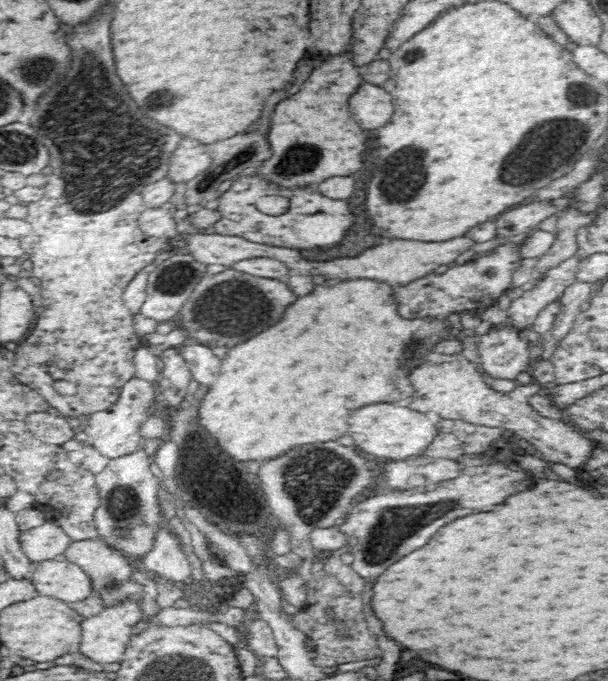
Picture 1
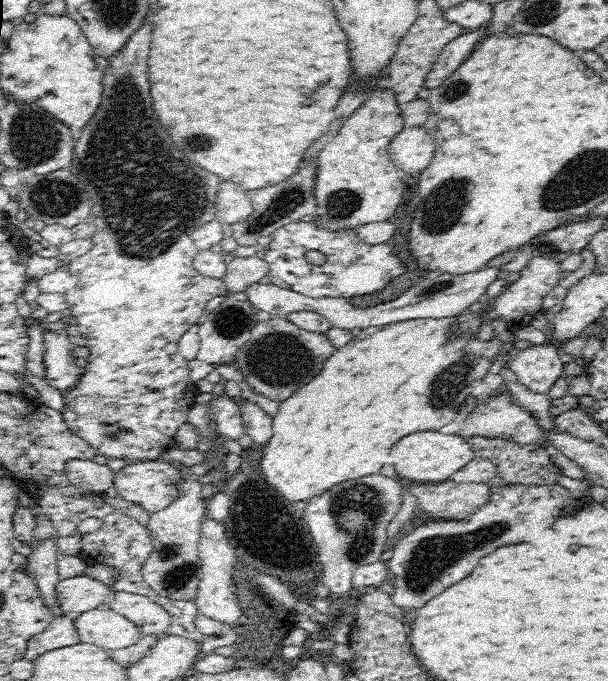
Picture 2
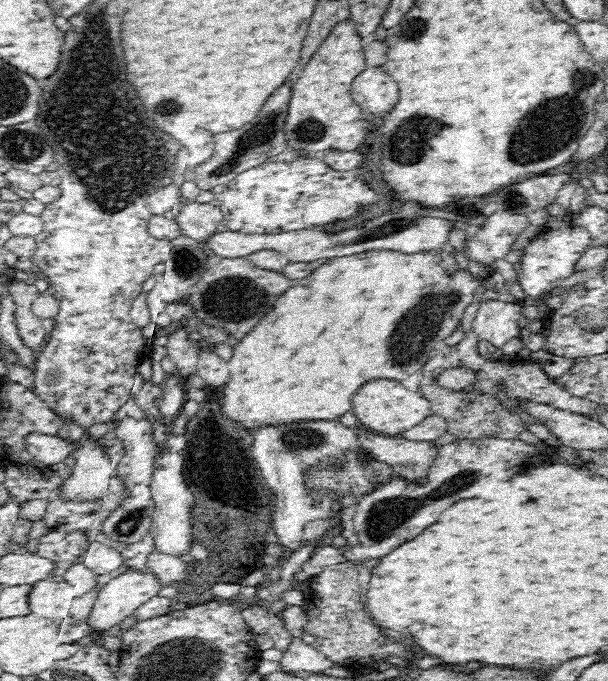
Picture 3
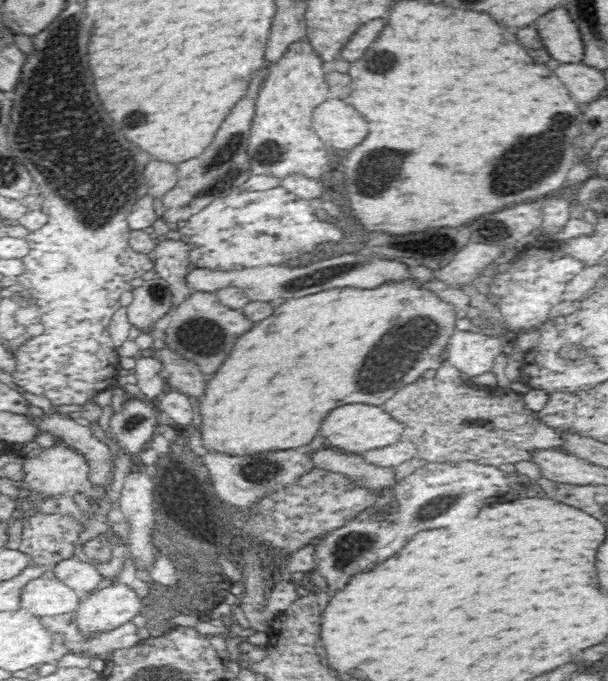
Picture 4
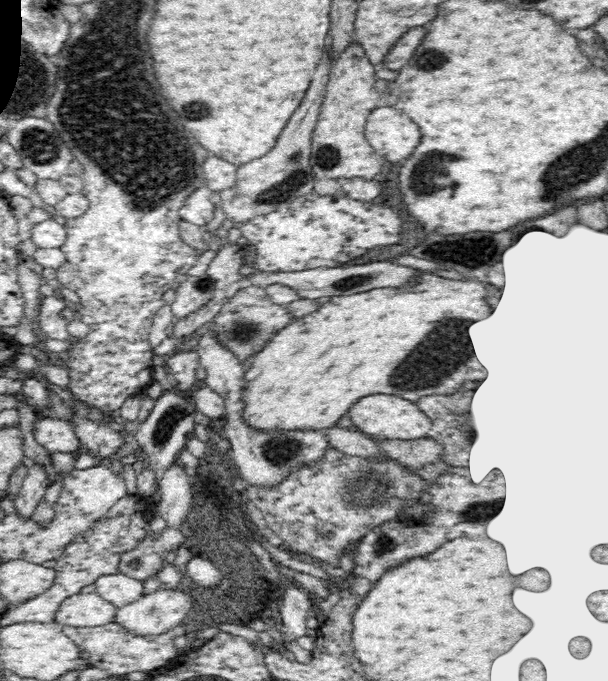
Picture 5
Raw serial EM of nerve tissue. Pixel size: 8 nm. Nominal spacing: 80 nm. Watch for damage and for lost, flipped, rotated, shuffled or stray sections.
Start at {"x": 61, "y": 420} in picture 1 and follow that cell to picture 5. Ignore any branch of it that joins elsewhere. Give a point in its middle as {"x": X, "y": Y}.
{"x": 54, "y": 435}

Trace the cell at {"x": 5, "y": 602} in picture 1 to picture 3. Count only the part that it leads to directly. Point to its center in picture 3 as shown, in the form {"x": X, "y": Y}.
{"x": 13, "y": 602}

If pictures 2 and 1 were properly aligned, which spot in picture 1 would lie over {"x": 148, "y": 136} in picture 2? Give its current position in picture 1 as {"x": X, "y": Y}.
{"x": 110, "y": 94}

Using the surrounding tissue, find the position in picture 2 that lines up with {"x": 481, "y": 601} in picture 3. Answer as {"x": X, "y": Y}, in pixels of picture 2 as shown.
{"x": 521, "y": 652}

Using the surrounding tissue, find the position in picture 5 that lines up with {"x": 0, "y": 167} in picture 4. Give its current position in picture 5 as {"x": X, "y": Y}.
{"x": 39, "y": 143}

